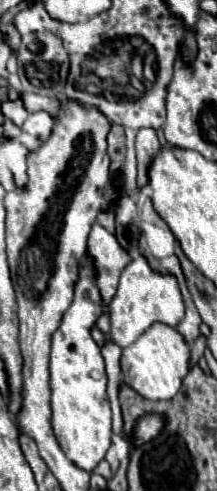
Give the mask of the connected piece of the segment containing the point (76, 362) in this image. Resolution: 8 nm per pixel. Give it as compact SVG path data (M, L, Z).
M84 258L82 270L80 270L80 280L78 280L76 290L74 290L74 300L72 300L70 308L66 310L58 330L52 336L52 354L50 354L54 436L56 436L58 446L66 454L66 458L74 466L78 466L86 472L92 472L96 468L96 464L104 458L106 450L110 448L110 436L112 436L112 414L110 414L110 404L108 404L108 396L106 396L106 382L108 380L106 380L106 372L104 372L104 360L100 354L100 346L90 336L90 328L94 326L96 318L102 314L102 302L98 298L96 298L96 302L90 298L90 290L96 290L92 276L94 276L94 268L92 268L90 260Z

